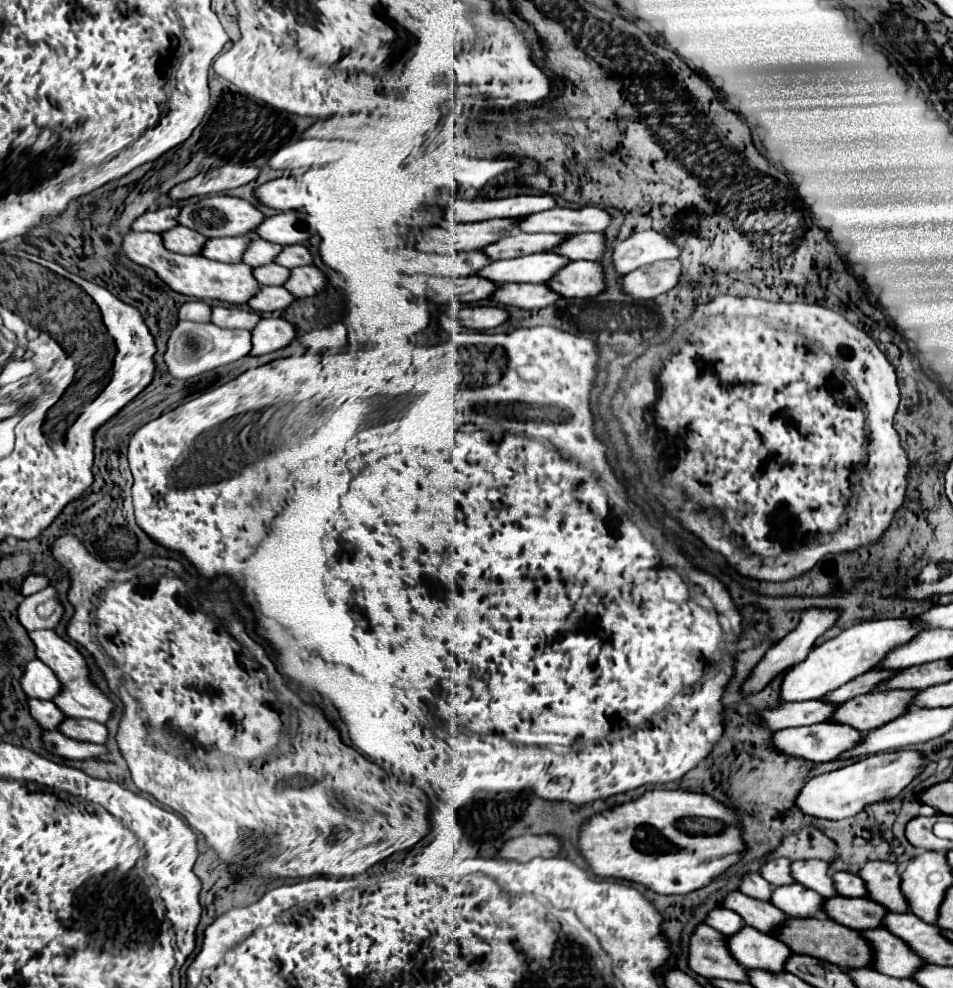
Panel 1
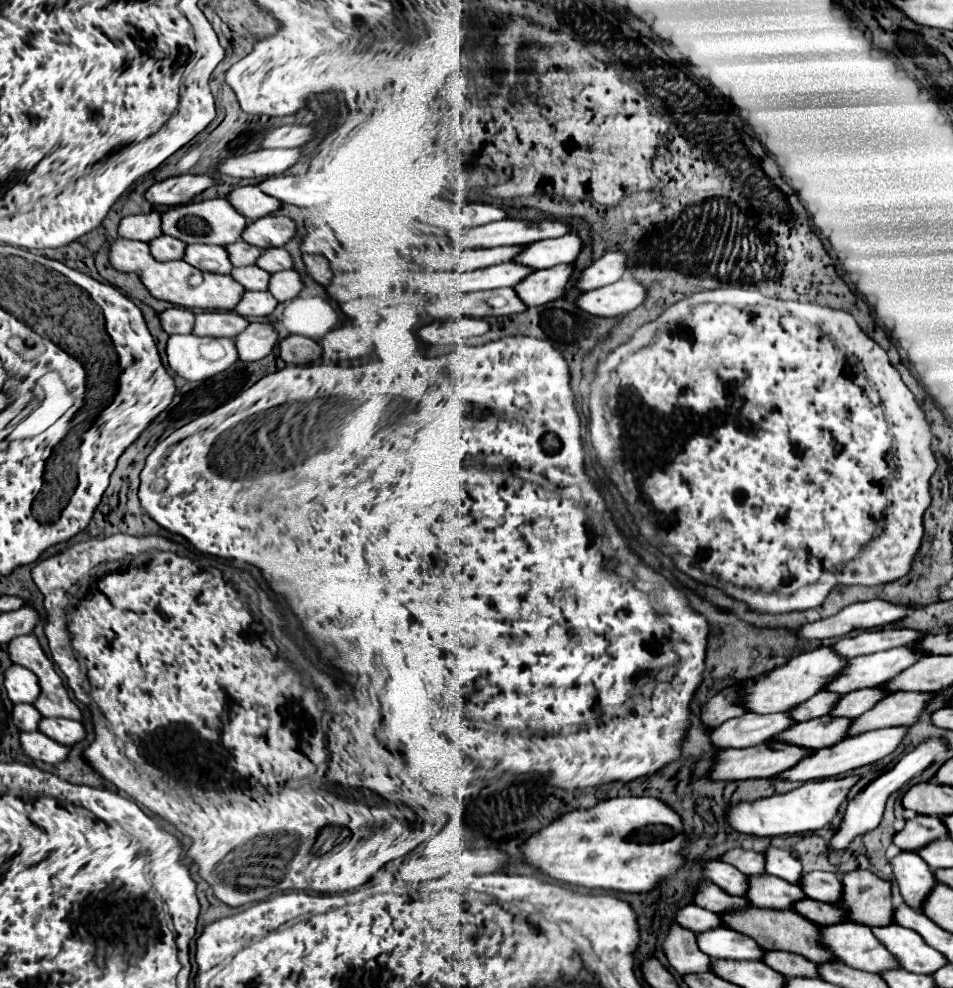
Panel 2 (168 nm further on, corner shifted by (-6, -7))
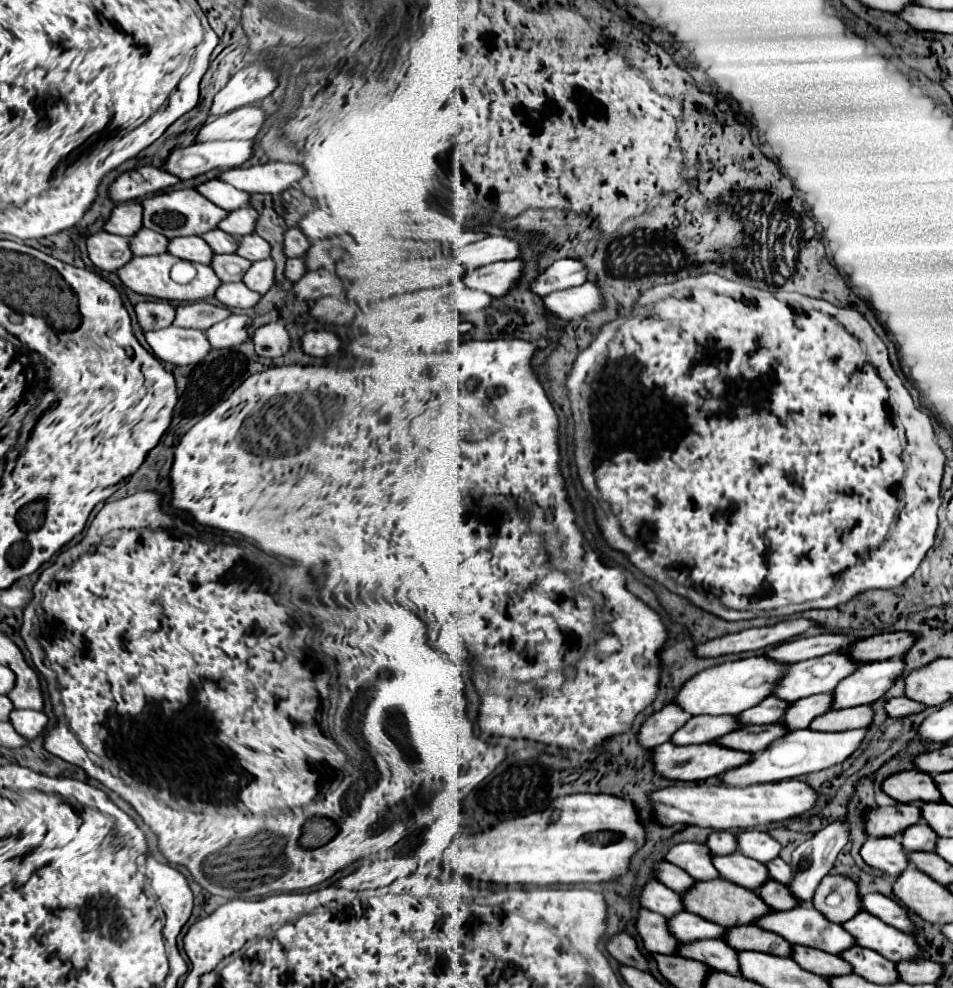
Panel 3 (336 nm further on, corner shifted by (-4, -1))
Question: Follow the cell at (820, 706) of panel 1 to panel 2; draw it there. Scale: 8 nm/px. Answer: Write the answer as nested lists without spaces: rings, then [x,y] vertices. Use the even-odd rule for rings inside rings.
[[[786,712],[778,714],[744,714],[730,718],[712,730],[710,742],[718,748],[750,748],[768,742],[774,734],[790,728],[794,720]]]

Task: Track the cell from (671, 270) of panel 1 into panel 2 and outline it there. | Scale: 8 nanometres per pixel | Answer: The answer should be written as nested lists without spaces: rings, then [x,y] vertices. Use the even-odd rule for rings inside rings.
[[[626,276],[618,280],[616,284],[602,286],[590,292],[580,294],[574,304],[582,312],[588,312],[592,316],[602,316],[602,318],[616,318],[624,316],[630,310],[634,310],[638,304],[642,304],[646,292],[640,282],[634,278]]]

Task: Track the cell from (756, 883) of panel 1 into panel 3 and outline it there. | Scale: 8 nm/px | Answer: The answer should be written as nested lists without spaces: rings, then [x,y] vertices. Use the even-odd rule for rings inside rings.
[[[692,842],[676,844],[666,854],[666,860],[680,866],[680,868],[684,868],[696,880],[706,882],[706,880],[720,878],[720,872],[714,868],[712,854],[710,854],[706,844],[692,844]]]

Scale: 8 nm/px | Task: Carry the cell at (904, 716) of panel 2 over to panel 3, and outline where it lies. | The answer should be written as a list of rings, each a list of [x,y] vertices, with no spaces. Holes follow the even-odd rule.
[[[854,706],[844,710],[830,710],[820,718],[814,718],[810,728],[818,732],[844,732],[852,728],[868,728],[874,720],[872,706]]]

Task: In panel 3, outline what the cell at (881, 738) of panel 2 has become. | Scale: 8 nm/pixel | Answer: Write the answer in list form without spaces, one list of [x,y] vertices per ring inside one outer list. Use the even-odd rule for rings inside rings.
[[[810,728],[794,730],[792,734],[786,734],[784,738],[780,738],[780,742],[774,742],[772,746],[768,746],[768,750],[756,754],[756,762],[750,762],[748,766],[740,766],[740,770],[728,770],[728,774],[720,774],[718,778],[730,786],[750,786],[750,784],[762,784],[762,782],[788,780],[802,774],[826,770],[836,764],[842,764],[854,752],[858,752],[862,748],[866,734],[868,734],[866,728],[846,730],[846,732],[816,732]]]

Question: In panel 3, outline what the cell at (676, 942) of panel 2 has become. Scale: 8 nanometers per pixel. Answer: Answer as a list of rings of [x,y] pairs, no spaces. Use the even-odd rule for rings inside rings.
[[[642,910],[636,926],[638,926],[640,938],[644,940],[644,946],[648,952],[676,954],[678,940],[676,940],[676,936],[672,936],[672,932],[668,928],[668,918],[660,916],[656,912],[650,912],[650,910]]]

